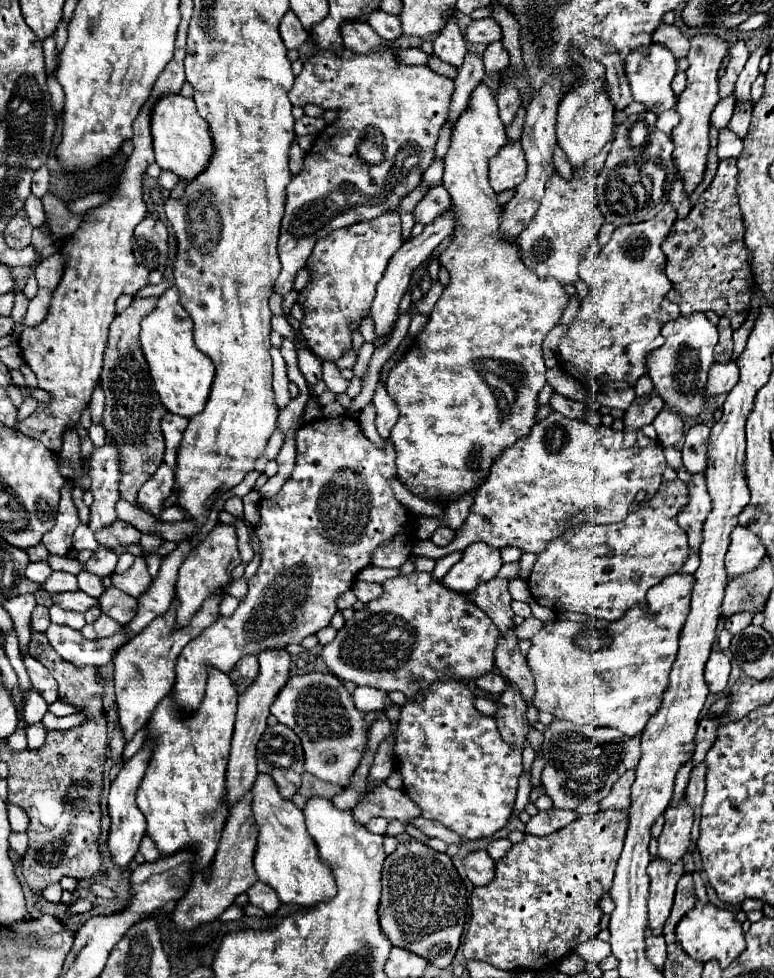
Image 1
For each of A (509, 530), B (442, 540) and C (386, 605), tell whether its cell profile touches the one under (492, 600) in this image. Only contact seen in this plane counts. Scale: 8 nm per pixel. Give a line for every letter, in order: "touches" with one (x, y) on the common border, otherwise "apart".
A: apart
B: apart
C: touches (485, 614)

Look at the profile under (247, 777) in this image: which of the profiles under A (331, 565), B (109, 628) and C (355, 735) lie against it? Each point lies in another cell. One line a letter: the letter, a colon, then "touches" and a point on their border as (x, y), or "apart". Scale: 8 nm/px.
A: touches (270, 649)
B: apart
C: touches (277, 694)

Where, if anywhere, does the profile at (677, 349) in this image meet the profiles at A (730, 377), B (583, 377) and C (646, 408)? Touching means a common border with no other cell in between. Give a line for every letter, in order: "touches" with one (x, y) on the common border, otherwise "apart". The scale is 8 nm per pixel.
A: touches (706, 377)
B: touches (662, 344)
C: touches (661, 397)

